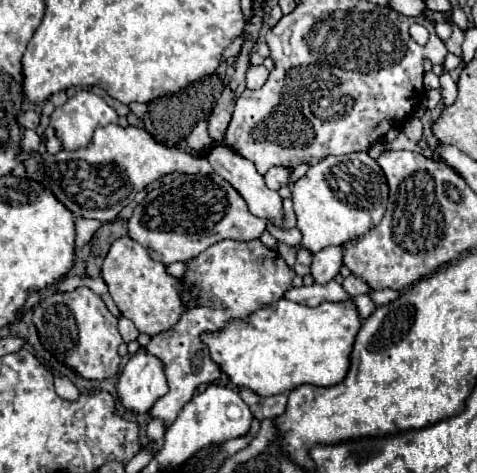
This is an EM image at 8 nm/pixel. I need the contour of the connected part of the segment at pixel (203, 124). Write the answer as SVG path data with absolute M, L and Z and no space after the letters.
M200 120L194 130L188 136L188 150L196 152L196 154L204 154L212 148L212 138L208 134L208 120Z

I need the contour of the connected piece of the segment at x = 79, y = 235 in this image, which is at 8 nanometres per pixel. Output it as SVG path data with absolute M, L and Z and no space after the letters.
M76 218L76 248L82 248L90 242L92 234L102 226L100 220L88 220L88 218Z

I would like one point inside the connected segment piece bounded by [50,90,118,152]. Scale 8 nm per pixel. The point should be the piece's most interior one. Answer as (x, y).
(75, 122)

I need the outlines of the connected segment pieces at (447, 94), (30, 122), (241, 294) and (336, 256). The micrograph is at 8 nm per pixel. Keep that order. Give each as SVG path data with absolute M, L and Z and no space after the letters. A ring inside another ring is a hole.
M444 72L442 76L440 76L440 84L442 84L442 104L444 104L444 108L446 106L450 106L454 100L456 100L456 84L454 84L454 80L450 78L450 74L448 72Z
M28 110L28 112L22 112L18 116L18 122L24 126L24 128L36 128L40 124L40 114L36 114L34 110Z
M224 240L212 244L208 250L200 252L196 258L186 262L186 272L180 280L180 300L184 302L184 314L172 326L172 330L164 330L148 342L146 350L154 356L158 356L166 366L166 378L170 392L162 396L150 410L152 418L162 418L166 426L170 426L182 406L190 402L196 388L204 382L214 382L222 376L222 370L212 362L208 354L208 346L200 340L204 332L216 332L224 322L230 322L232 318L248 318L248 314L278 302L288 288L292 288L292 278L296 272L288 268L284 258L264 246L260 240ZM190 288L198 288L200 292L194 296L190 294Z
M328 246L314 254L312 260L312 276L318 284L330 282L342 268L342 256L344 256L344 246Z

